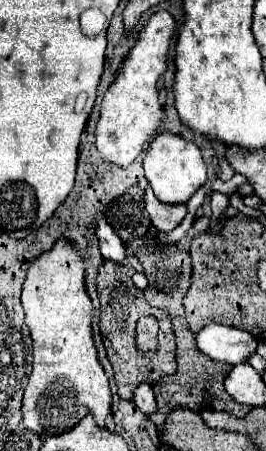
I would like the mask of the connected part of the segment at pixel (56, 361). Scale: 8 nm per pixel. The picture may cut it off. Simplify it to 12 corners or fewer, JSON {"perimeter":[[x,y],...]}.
{"perimeter":[[61,235],[31,263],[25,427],[105,427],[85,257]]}

